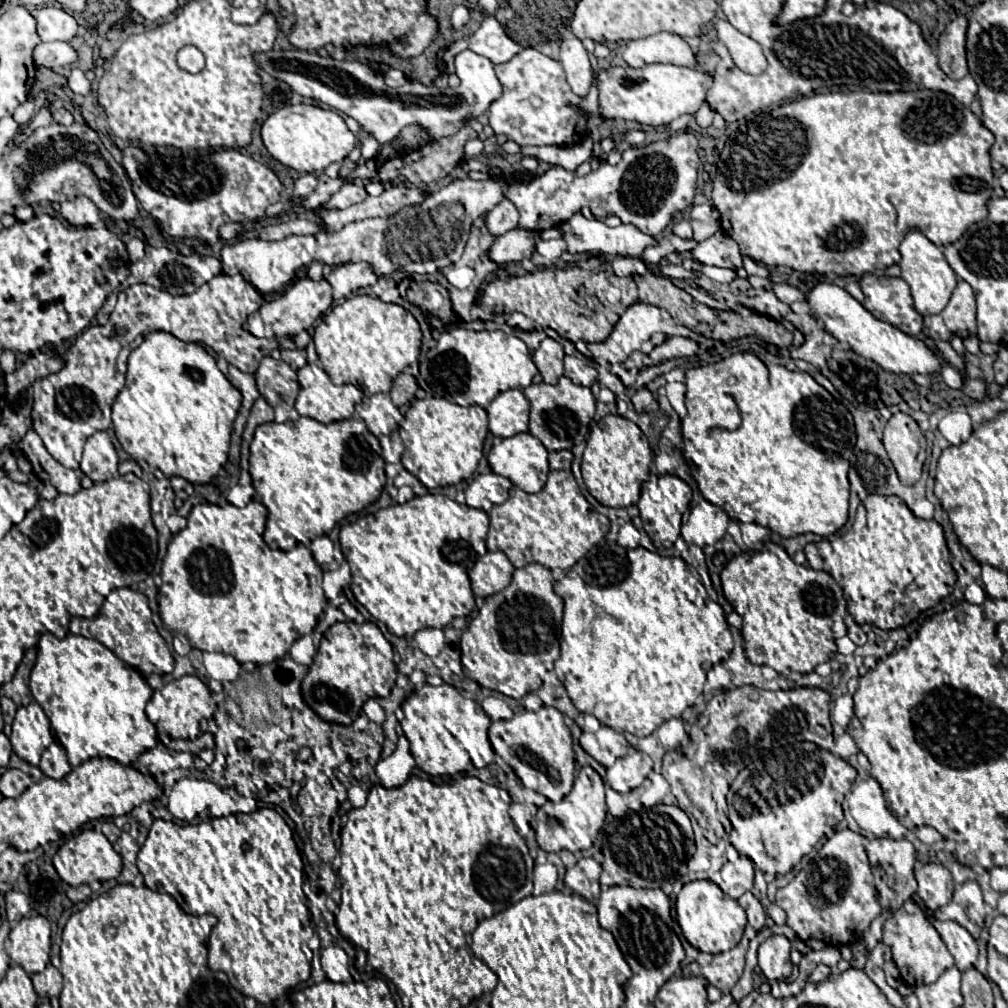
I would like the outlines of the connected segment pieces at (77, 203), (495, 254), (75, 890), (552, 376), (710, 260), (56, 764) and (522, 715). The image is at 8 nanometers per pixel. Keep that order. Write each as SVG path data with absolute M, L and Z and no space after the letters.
M77 196L75 200L65 200L59 212L73 226L93 226L101 218L99 208L95 208L95 204L91 204L91 200L87 200L85 196Z
M515 228L503 236L499 236L497 244L489 248L491 260L505 264L505 262L519 262L531 258L535 254L537 232L523 232L523 228Z
M81 885L79 887L71 887L66 895L75 904L81 901L87 901L92 891L88 885Z
M545 338L541 342L537 352L533 352L533 362L539 368L543 382L557 384L557 380L563 376L563 358L563 346L557 340Z
M715 232L711 238L699 242L691 252L695 260L711 266L721 266L721 268L741 268L741 252L735 240L727 236L725 232Z
M53 742L53 744L43 752L41 762L39 762L39 768L43 770L45 776L55 778L55 780L59 780L59 778L63 778L63 776L67 776L67 774L71 772L71 766L69 766L69 762L67 762L65 750L63 750L57 742Z
M541 706L537 712L517 710L509 720L495 720L489 726L493 750L515 770L525 788L531 788L551 802L559 802L569 794L575 780L575 754L571 730L557 708Z

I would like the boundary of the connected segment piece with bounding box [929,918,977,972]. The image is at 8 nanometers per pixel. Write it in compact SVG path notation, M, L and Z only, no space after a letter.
M929 918L929 920L933 922L939 936L947 944L951 956L955 958L955 966L961 972L973 968L973 964L977 962L977 942L973 940L973 936L957 922L941 922L937 918Z

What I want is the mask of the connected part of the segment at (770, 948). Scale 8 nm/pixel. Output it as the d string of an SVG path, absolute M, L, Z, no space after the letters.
M781 934L767 938L759 946L759 954L757 954L759 968L769 982L791 976L793 964L791 964L789 952L791 952L791 942Z

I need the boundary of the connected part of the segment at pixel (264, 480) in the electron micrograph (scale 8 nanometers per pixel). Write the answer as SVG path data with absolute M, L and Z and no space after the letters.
M301 416L295 422L261 424L255 430L251 442L249 474L253 478L257 500L263 502L268 511L263 539L270 548L279 547L285 551L291 550L298 543L309 546L317 536L329 534L341 518L355 514L365 506L369 506L371 502L375 502L385 486L385 462L381 456L379 440L367 430L363 420L357 418L321 424L313 418Z

